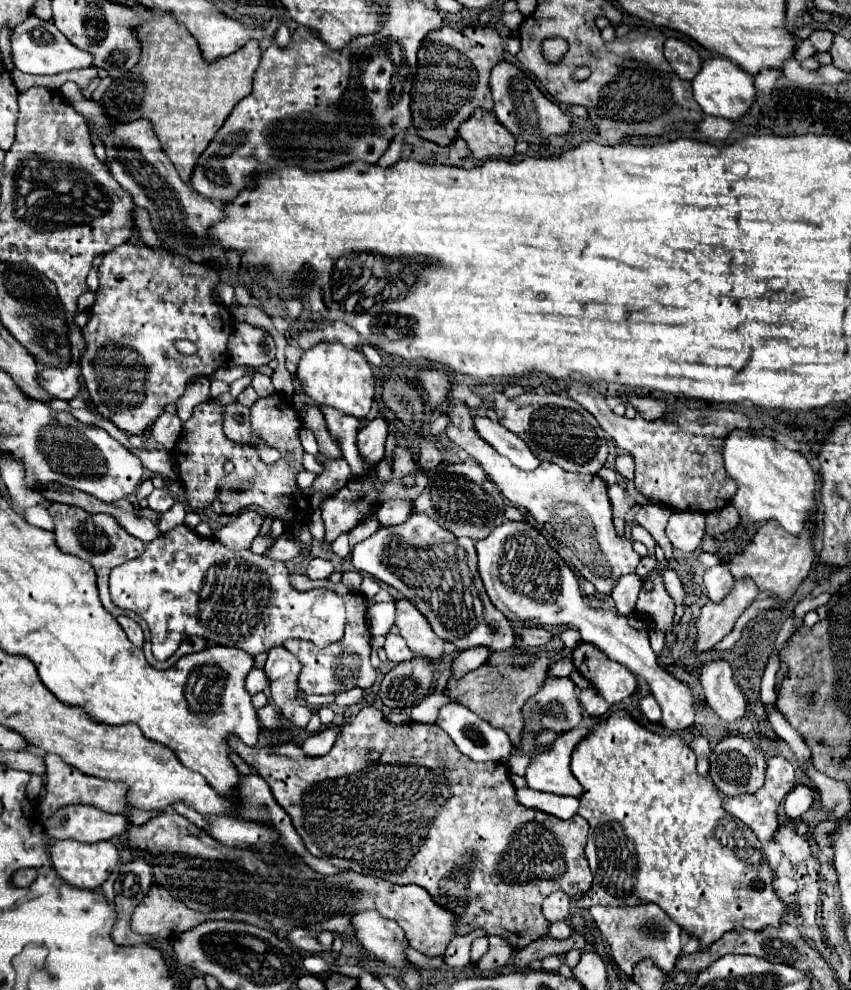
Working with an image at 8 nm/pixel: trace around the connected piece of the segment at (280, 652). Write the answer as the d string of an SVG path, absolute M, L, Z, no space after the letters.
M276 646L268 652L268 660L264 670L268 672L268 680L270 680L270 694L276 702L276 708L280 708L280 712L292 720L294 724L306 728L312 710L304 708L296 702L296 694L298 694L298 672L300 672L300 662L290 656L290 652L286 652L282 646Z

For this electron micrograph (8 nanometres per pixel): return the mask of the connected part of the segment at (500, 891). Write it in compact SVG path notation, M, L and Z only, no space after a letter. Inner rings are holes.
M372 704L362 706L362 710L350 722L344 722L340 728L342 728L342 734L340 734L338 742L334 744L334 748L328 754L316 756L316 758L306 756L302 746L294 740L264 746L264 748L244 746L244 742L238 736L228 736L228 740L226 740L230 750L236 752L244 762L248 762L268 782L276 802L288 812L296 832L304 840L304 846L316 858L324 858L340 870L356 870L360 874L372 874L372 876L384 878L392 884L418 884L418 886L426 888L438 904L450 908L452 912L456 912L460 916L456 934L468 934L474 928L484 928L488 934L502 936L512 948L524 948L524 946L542 938L548 932L550 924L542 916L542 910L540 910L542 900L548 894L552 894L556 890L562 890L568 896L582 896L590 890L592 874L590 874L590 868L588 868L588 862L586 862L586 856L584 856L586 836L588 836L588 828L590 828L588 822L578 814L572 816L570 820L560 820L556 816L548 816L546 812L540 812L540 810L534 810L534 808L524 808L516 800L516 788L510 780L510 772L508 772L508 766L504 762L474 762L474 760L468 760L468 756L464 756L452 744L448 734L444 730L440 730L436 724L408 722L408 724L402 724L402 726L392 726L392 724L384 722L382 710L372 706ZM372 752L380 754L380 758L372 760L370 758Z

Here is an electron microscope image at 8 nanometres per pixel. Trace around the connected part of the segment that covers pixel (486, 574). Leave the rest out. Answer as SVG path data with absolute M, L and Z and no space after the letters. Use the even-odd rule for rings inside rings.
M504 520L488 538L476 542L478 572L492 604L508 618L518 622L540 620L540 626L566 626L574 624L584 642L600 648L610 660L624 664L636 676L642 676L652 688L654 698L662 708L662 724L668 730L686 730L696 720L696 698L692 688L674 678L670 672L658 666L656 654L650 648L648 632L636 630L628 624L628 618L618 612L594 612L580 594L576 574L548 544L548 540L528 522Z

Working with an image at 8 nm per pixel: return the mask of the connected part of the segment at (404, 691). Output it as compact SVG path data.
M424 656L404 660L404 664L396 664L382 678L378 698L390 710L414 706L434 690L432 676L434 676L432 660L424 660Z

